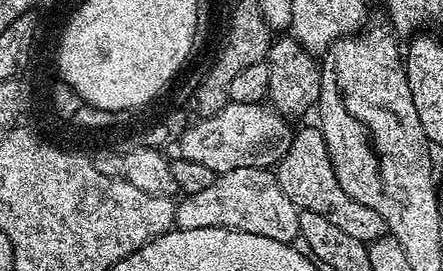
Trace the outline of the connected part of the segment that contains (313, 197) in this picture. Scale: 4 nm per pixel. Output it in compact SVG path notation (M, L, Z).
M315 125L304 126L293 133L290 148L286 148L286 156L282 156L282 160L276 163L274 173L282 192L290 196L297 210L318 212L318 216L326 216L330 224L342 228L342 232L366 244L385 237L386 227L382 216L378 216L374 208L366 208L366 204L358 204L358 200L342 192L324 134Z

